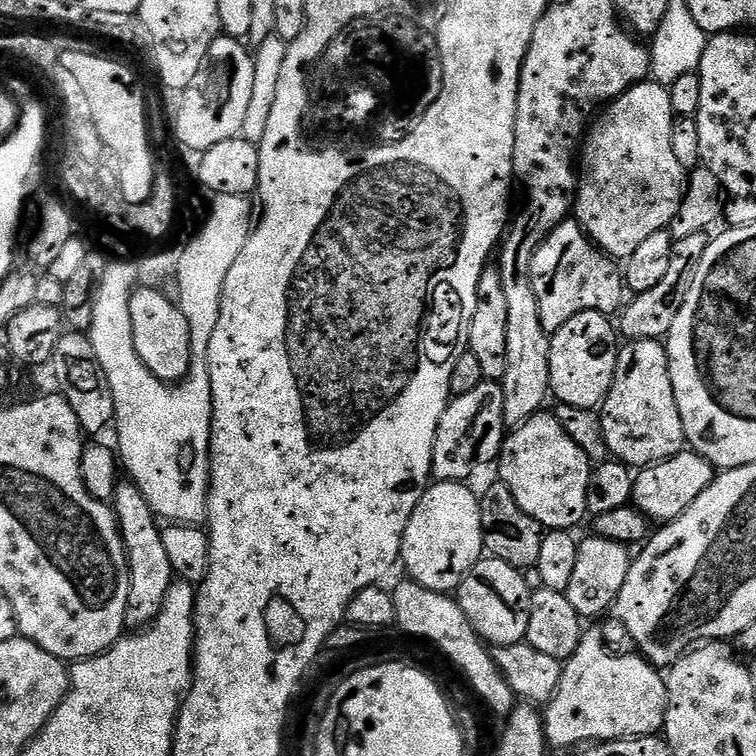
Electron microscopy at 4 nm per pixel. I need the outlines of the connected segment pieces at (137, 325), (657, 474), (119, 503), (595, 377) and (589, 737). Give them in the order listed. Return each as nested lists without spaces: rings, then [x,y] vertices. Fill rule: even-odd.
[[[137,287],[130,298],[130,317],[133,323],[134,350],[138,358],[159,380],[179,382],[190,370],[192,339],[190,326],[180,304],[159,293],[157,289]]]
[[[685,450],[668,460],[660,460],[641,468],[635,473],[636,481],[632,491],[632,504],[638,511],[644,513],[652,522],[667,522],[676,520],[688,509],[690,502],[702,494],[712,484],[718,475],[717,469],[706,458],[698,453]],[[660,520],[660,521],[656,521]]]
[[[120,482],[110,501],[120,523],[120,536],[128,552],[130,570],[130,598],[126,598],[126,618],[124,627],[128,630],[143,630],[153,624],[164,608],[166,594],[174,583],[174,573],[170,566],[170,557],[162,543],[161,521],[156,511],[146,502],[142,490],[131,482]],[[125,483],[125,484],[124,484]]]
[[[583,312],[550,336],[550,392],[561,404],[599,409],[614,382],[616,360],[620,357],[618,332],[602,312]]]
[[[589,627],[583,638],[580,640],[578,650],[574,650],[574,654],[563,665],[560,673],[560,685],[557,686],[556,692],[552,695],[551,700],[548,701],[546,707],[543,709],[542,715],[544,718],[544,735],[548,737],[549,749],[555,748],[576,748],[581,746],[591,745],[593,742],[603,742],[606,740],[622,740],[631,738],[633,736],[655,736],[663,729],[664,719],[666,718],[666,710],[668,709],[668,685],[665,677],[662,675],[661,669],[656,665],[645,660],[639,654],[633,656],[615,656],[614,653],[608,652],[608,648],[604,645],[604,636],[596,628]]]

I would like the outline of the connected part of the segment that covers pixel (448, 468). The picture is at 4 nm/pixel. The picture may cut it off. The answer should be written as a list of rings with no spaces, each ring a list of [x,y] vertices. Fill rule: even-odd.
[[[485,382],[474,386],[470,394],[449,399],[448,409],[438,422],[432,455],[432,476],[440,482],[468,482],[479,468],[495,461],[504,444],[504,385]]]

